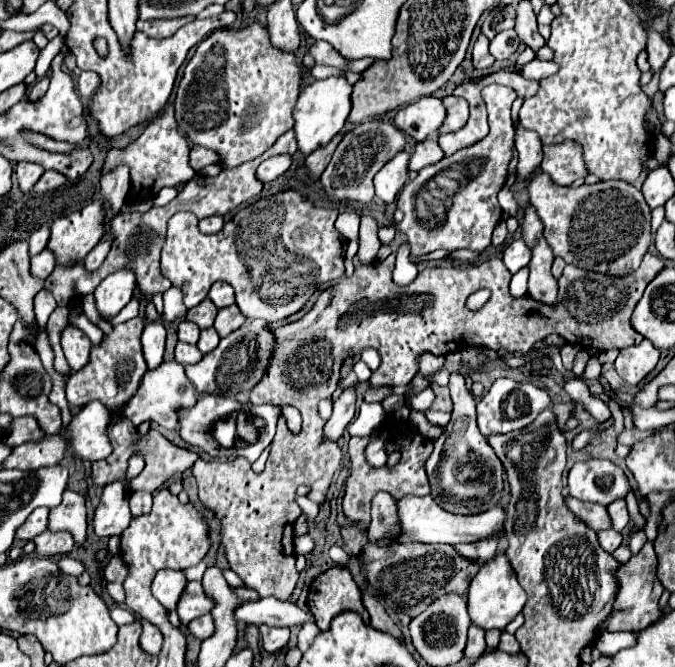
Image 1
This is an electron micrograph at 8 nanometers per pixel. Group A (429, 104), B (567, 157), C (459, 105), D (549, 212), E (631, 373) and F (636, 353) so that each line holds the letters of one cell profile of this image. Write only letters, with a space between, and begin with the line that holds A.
A
B
C
D
E F

